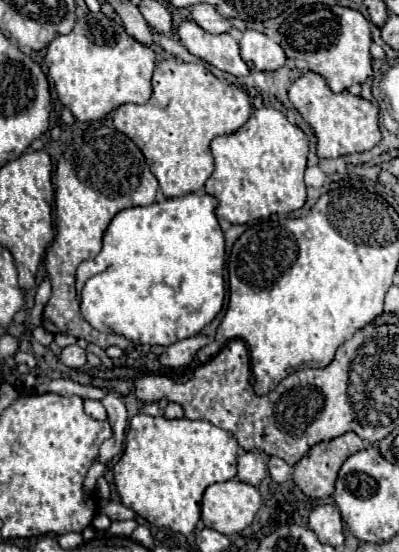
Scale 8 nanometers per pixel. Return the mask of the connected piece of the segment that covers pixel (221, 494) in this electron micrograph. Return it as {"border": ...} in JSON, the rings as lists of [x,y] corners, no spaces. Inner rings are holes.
{"border":[[[238,479],[214,483],[202,499],[202,521],[218,533],[234,535],[252,523],[260,505],[258,489],[248,483]]]}

